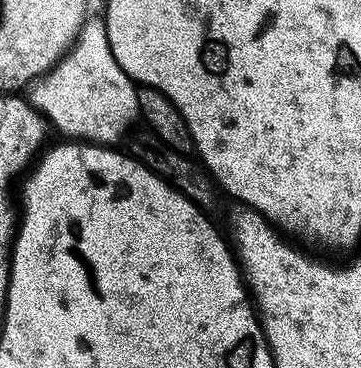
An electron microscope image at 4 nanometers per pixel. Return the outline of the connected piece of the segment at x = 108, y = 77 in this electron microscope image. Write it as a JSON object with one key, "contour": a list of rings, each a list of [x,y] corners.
{"contour":[[[92,16],[82,26],[69,54],[45,77],[31,85],[28,100],[53,127],[55,125],[63,133],[63,137],[112,146],[139,117],[138,91],[137,85],[112,56],[105,21]]]}

